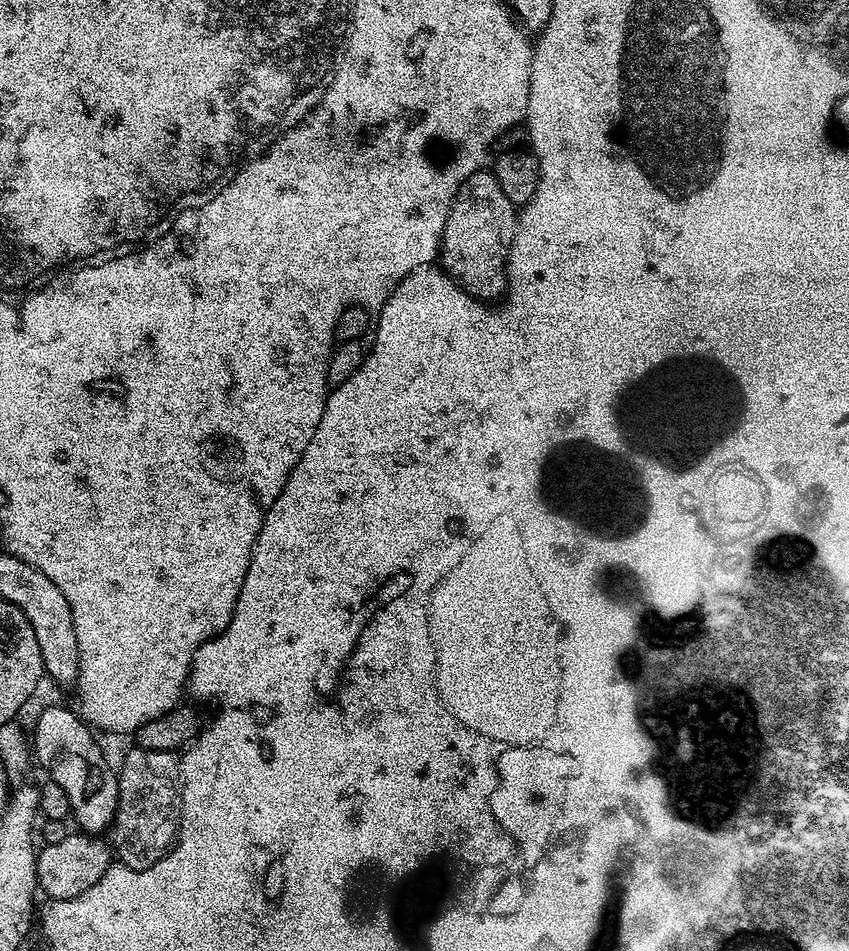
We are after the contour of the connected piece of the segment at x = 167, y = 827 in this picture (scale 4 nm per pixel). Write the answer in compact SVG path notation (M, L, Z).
M139 746L124 756L120 768L118 764L118 806L110 829L110 847L119 863L130 866L130 870L141 872L154 866L168 853L177 835L180 823L180 762L176 752L146 750Z

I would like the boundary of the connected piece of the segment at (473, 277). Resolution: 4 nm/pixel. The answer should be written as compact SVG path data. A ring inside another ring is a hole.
M491 171L475 172L462 182L446 218L438 260L443 271L469 292L473 300L496 302L507 293L506 269L517 219L517 205L506 198L502 186L498 186L498 178Z

